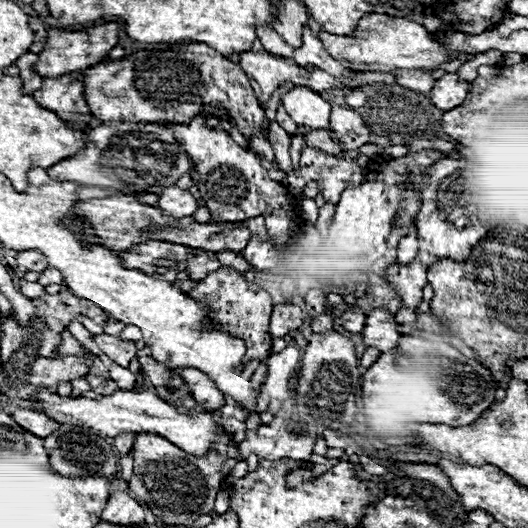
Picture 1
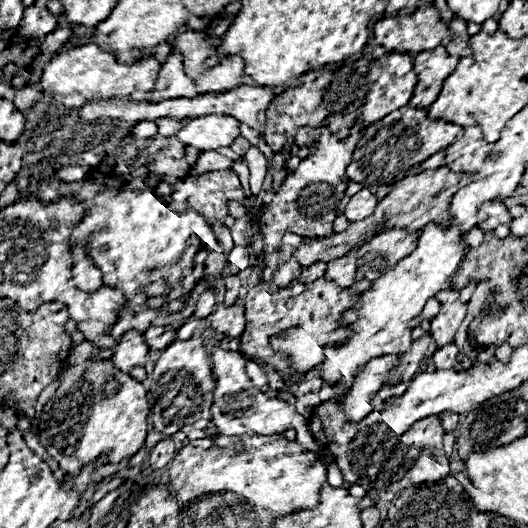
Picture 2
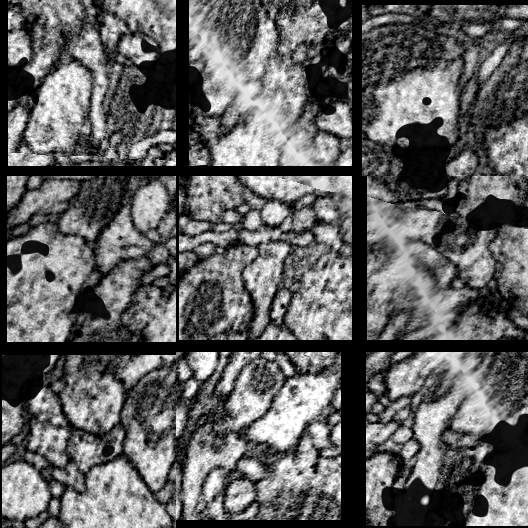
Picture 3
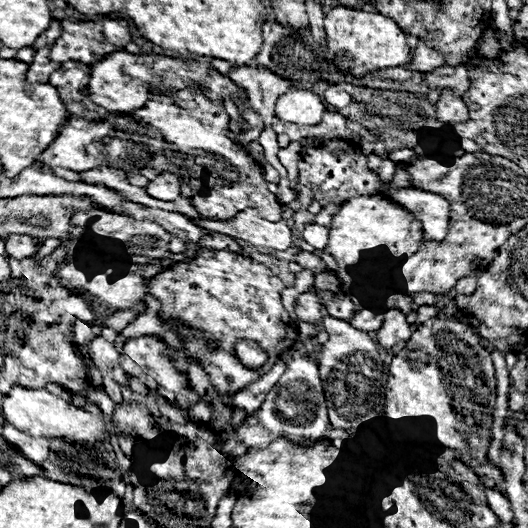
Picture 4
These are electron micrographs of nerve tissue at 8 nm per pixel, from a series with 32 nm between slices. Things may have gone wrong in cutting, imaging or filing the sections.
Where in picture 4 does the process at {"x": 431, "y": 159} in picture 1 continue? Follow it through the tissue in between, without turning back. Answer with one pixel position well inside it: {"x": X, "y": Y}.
{"x": 370, "y": 239}

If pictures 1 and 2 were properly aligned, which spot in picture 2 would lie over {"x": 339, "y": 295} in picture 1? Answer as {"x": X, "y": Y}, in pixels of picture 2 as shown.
{"x": 174, "y": 304}

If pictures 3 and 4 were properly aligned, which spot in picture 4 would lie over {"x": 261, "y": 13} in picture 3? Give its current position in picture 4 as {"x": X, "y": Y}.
{"x": 513, "y": 226}

